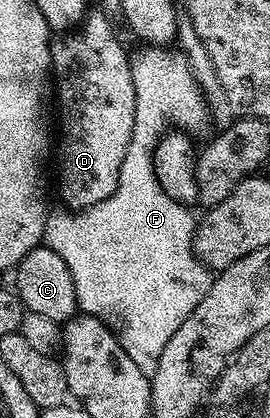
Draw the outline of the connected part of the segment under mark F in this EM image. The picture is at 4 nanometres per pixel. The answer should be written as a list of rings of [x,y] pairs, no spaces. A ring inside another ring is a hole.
[[[164,47],[141,49],[130,60],[133,87],[136,89],[136,119],[133,121],[132,141],[120,167],[117,187],[112,197],[84,211],[71,213],[62,209],[59,215],[51,214],[46,221],[44,243],[60,253],[64,265],[68,265],[68,273],[72,273],[72,281],[76,285],[78,311],[105,321],[122,342],[124,353],[136,361],[140,373],[153,377],[156,365],[160,365],[160,353],[164,353],[164,345],[172,341],[172,333],[180,329],[192,309],[204,301],[212,282],[210,268],[194,255],[195,216],[190,216],[186,212],[189,210],[169,197],[159,184],[154,167],[154,149],[169,129],[183,127],[193,131],[200,128],[206,107],[198,80],[194,78],[186,57],[178,53],[174,55]]]

